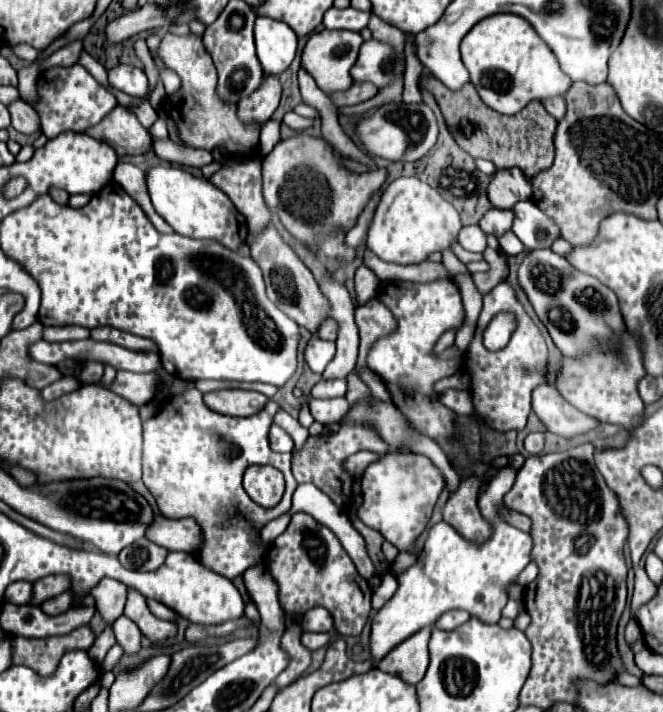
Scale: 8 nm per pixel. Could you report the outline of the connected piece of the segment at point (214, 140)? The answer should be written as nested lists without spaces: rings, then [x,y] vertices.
[[[166,33],[160,41],[158,57],[162,59],[164,67],[174,71],[182,81],[180,89],[172,95],[166,95],[164,99],[164,111],[174,121],[182,143],[186,143],[188,147],[208,151],[222,147],[234,159],[246,159],[254,155],[254,151],[258,149],[260,127],[256,123],[254,125],[242,123],[242,119],[236,113],[236,105],[222,101],[220,95],[216,93],[216,67],[202,43],[202,37],[194,33],[188,35]]]

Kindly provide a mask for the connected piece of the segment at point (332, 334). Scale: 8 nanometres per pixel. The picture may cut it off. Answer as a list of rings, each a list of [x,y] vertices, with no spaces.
[[[332,319],[322,323],[322,327],[318,329],[318,337],[326,339],[326,341],[336,341],[336,337],[338,337],[338,323],[332,321]]]

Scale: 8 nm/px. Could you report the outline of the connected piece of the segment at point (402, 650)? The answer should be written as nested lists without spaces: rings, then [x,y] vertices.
[[[430,627],[420,629],[398,647],[394,647],[380,663],[378,669],[390,675],[398,675],[402,681],[416,685],[422,681],[428,669],[428,639]]]

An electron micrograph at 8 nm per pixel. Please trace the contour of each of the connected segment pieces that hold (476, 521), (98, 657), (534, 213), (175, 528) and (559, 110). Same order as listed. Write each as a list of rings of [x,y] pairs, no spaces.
[[[470,477],[460,483],[458,491],[450,495],[442,515],[444,521],[450,523],[466,541],[472,543],[484,543],[492,535],[492,527],[488,521],[484,521],[482,513],[476,507],[480,479]]]
[[[108,625],[108,627],[100,633],[100,637],[94,641],[94,645],[88,649],[88,655],[90,655],[96,663],[102,663],[104,657],[106,657],[106,653],[108,653],[108,649],[110,649],[114,643],[116,643],[114,631],[112,631],[112,625]]]
[[[518,201],[512,207],[514,213],[514,235],[524,243],[526,249],[550,247],[558,239],[558,227],[540,211],[532,201]]]
[[[156,513],[146,537],[168,551],[184,553],[196,553],[202,541],[200,527],[196,525],[194,519],[166,519]]]
[[[554,97],[554,99],[544,99],[542,101],[542,105],[548,109],[548,113],[550,115],[554,115],[558,121],[560,121],[560,117],[564,117],[564,113],[566,113],[566,103],[564,103],[564,99],[562,97]]]

